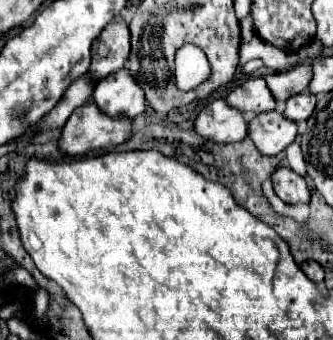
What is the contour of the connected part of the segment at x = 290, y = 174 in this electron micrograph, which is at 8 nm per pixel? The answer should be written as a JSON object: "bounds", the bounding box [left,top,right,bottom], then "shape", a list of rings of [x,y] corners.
{"bounds":[271,168,309,204],"shape":[[[277,168],[271,174],[271,182],[275,188],[275,194],[285,202],[285,204],[297,204],[297,202],[309,202],[309,188],[305,180],[295,174],[291,168]]]}

